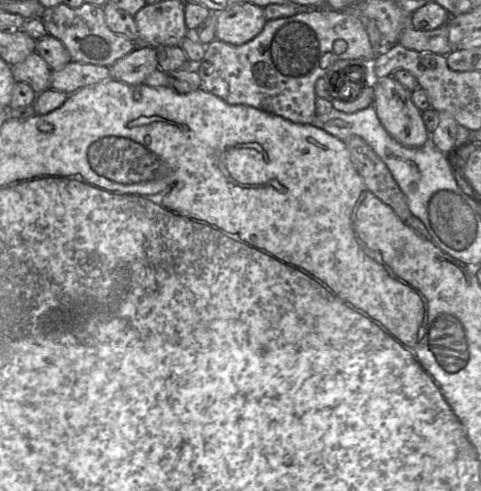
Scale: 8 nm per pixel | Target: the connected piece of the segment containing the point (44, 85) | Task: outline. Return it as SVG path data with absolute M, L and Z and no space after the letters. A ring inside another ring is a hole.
M36 52L24 61L11 66L16 82L27 83L36 94L51 88L52 69Z

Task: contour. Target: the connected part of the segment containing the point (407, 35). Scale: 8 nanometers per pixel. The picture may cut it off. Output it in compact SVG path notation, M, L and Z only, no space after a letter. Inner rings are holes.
M449 25L431 31L419 31L412 27L405 29L400 35L398 44L415 51L430 51L447 56L457 50L449 40Z

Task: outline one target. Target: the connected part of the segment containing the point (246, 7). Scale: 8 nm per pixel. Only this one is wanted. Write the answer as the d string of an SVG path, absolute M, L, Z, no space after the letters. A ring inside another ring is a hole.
M249 1L212 13L216 14L216 39L234 46L255 38L267 22L263 8Z

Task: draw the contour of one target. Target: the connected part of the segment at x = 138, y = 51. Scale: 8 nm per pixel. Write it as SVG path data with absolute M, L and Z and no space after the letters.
M138 45L108 68L112 79L130 85L142 84L158 68L156 51L150 46Z

